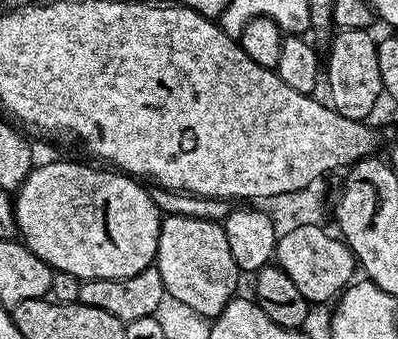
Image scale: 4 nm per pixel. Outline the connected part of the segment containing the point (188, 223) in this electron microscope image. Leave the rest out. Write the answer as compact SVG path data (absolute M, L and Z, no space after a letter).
M174 214L162 217L155 265L159 268L159 276L163 276L166 295L195 308L195 312L204 318L216 318L238 293L239 271L231 257L231 248L227 245L221 222Z

